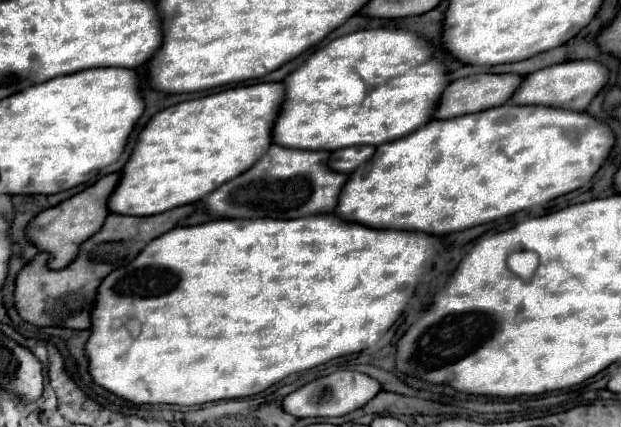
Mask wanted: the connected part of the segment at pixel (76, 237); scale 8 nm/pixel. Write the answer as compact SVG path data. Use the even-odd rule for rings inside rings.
M118 172L102 176L98 182L94 182L86 190L82 190L80 194L76 194L76 196L60 202L54 208L42 210L28 224L26 236L40 248L40 252L48 252L52 256L50 258L50 268L52 270L68 266L78 256L78 250L80 250L82 242L86 242L90 236L94 236L102 228L102 222L110 214L110 210L108 210L108 198L114 192L114 188L118 186L118 180L120 180Z

